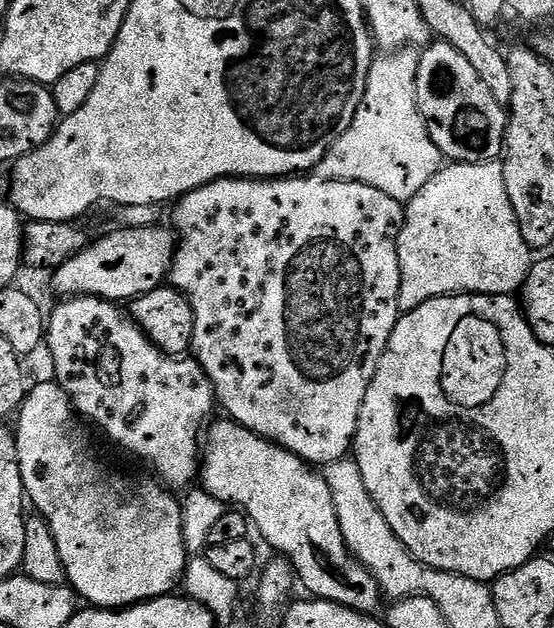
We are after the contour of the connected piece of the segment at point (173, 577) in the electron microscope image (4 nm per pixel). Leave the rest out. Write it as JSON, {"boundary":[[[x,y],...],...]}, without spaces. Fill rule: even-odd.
{"boundary":[[[57,381],[42,382],[39,386],[29,387],[26,399],[22,402],[22,409],[16,415],[16,448],[18,449],[18,463],[20,464],[20,476],[26,489],[26,497],[32,503],[33,508],[39,515],[45,518],[50,526],[59,558],[63,564],[65,581],[71,590],[78,595],[83,603],[91,607],[98,606],[99,611],[104,610],[125,610],[127,606],[138,606],[142,602],[151,602],[154,598],[164,598],[175,593],[174,585],[183,581],[188,569],[186,557],[188,551],[184,544],[184,532],[182,531],[182,502],[174,499],[169,489],[163,483],[150,478],[125,478],[122,474],[109,474],[100,463],[94,459],[94,454],[90,451],[90,442],[86,439],[86,434],[82,431],[83,423],[76,413],[74,405],[70,402],[70,397],[64,393]]]}

